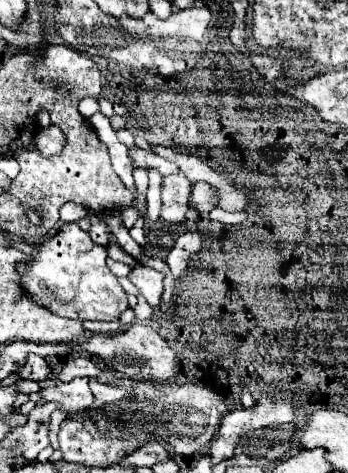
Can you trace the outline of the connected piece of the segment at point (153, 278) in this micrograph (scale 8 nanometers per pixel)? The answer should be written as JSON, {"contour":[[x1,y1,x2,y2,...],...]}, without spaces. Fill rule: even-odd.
{"contour":[[139,266,131,270,129,280,137,286,139,294,147,300,151,308,157,308,161,304,161,294,163,294,163,274,161,272,149,266]]}

